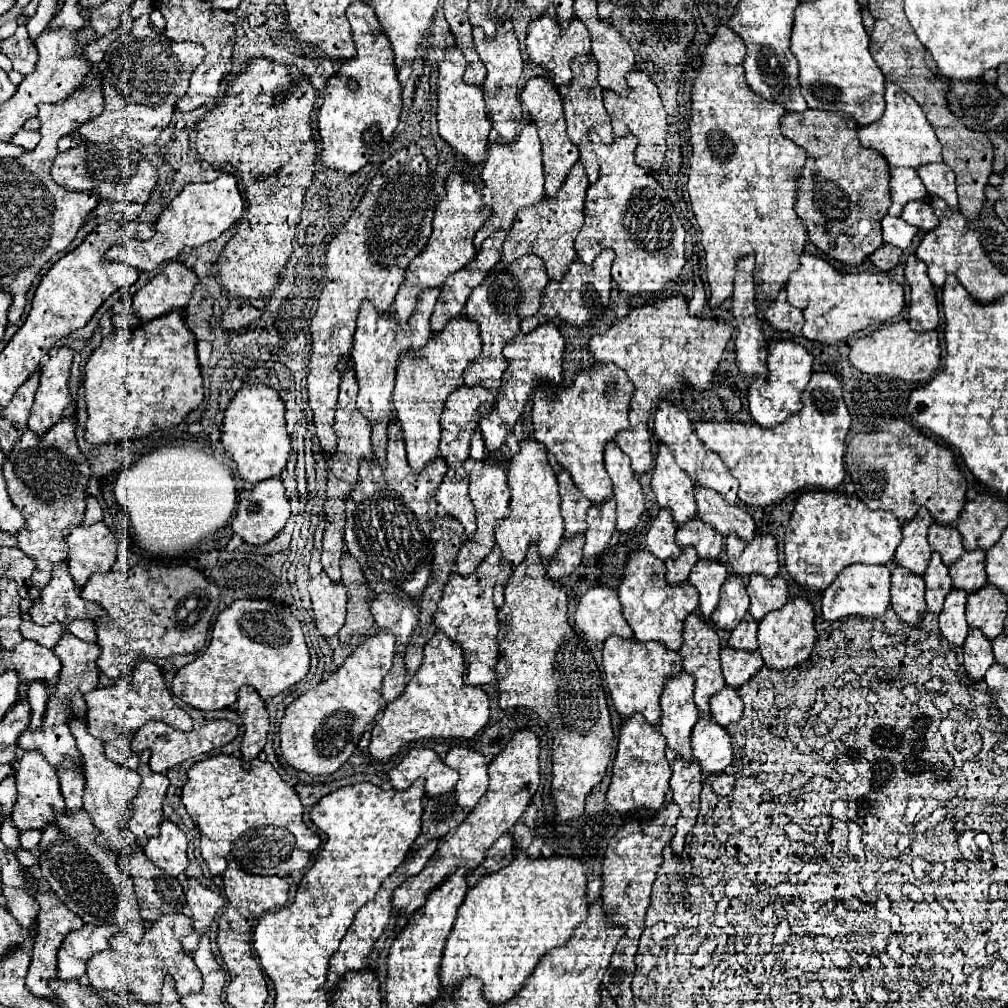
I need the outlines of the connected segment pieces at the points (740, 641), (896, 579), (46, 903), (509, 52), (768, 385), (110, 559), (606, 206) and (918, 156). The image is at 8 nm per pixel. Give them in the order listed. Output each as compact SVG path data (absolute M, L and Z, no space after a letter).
M746 613L744 619L740 621L740 625L732 631L728 645L732 649L754 651L756 649L756 631L758 631L758 621L750 613Z
M896 565L892 569L890 591L892 591L890 605L894 607L898 617L906 621L908 625L920 625L926 613L924 577L910 573L908 569Z
M38 893L36 897L38 905L40 905L40 911L38 911L38 919L36 919L36 937L34 937L34 947L32 947L32 963L30 963L30 969L28 969L28 977L26 977L26 987L32 995L36 997L44 997L44 999L50 999L50 1001L56 1001L54 997L54 991L50 989L50 979L58 979L58 973L56 973L56 955L58 955L58 949L60 949L60 943L62 939L74 931L74 929L82 929L82 919L74 913L70 913L60 901L58 897L54 897L54 893Z
M474 27L472 31L474 35L474 45L476 51L480 55L480 59L486 65L486 81L482 83L482 91L484 91L484 101L486 101L486 115L492 121L492 127L500 133L502 139L506 141L514 141L516 139L516 129L522 117L522 107L520 107L520 99L518 99L518 79L522 73L522 53L518 49L518 39L514 35L514 31L506 31L504 27L496 29L494 39L486 39L480 27Z
M776 339L768 345L768 375L754 377L748 387L748 403L754 421L762 427L774 427L786 421L788 415L802 409L802 391L812 377L812 355L792 339Z
M104 523L66 529L68 571L76 587L84 587L94 573L108 573L116 559L116 541Z
M634 135L616 137L612 145L596 143L594 153L600 161L600 175L594 185L588 187L586 203L584 203L584 225L576 237L576 253L582 263L592 263L594 257L602 249L616 251L614 268L611 268L611 276L614 284L628 293L642 293L642 291L658 291L668 281L674 281L684 263L684 237L686 229L680 217L694 217L690 209L690 197L686 193L686 181L688 181L688 169L672 167L670 161L660 171L642 171L642 167L634 161L634 149L638 145L638 139Z
M886 81L886 109L884 115L870 123L870 125L862 125L858 127L858 139L864 147L870 147L874 151L878 151L892 167L922 167L928 163L940 163L942 161L942 145L936 139L936 133L932 129L932 125L928 123L926 115L922 113L920 105L908 95L902 93L902 89L898 89L898 85Z

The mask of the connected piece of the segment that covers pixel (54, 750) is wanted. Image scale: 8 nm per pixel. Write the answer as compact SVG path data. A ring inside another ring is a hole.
M64 633L64 637L58 641L58 645L54 647L56 657L62 663L62 671L60 671L60 681L54 689L54 693L48 697L48 705L44 711L44 719L42 719L42 729L26 729L26 733L20 735L18 747L22 751L40 751L46 761L58 769L62 765L64 759L72 759L74 765L82 767L82 757L76 749L76 739L70 733L70 721L76 719L86 719L86 703L84 703L84 693L94 691L98 687L98 667L96 667L96 659L100 655L100 647L96 643L86 643L80 641L78 637Z

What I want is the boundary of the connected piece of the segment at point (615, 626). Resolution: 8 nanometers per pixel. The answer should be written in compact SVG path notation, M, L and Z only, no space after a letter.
M610 587L588 589L578 601L574 619L576 627L592 641L602 643L608 635L620 635L624 639L632 637L632 629L620 609L618 593Z

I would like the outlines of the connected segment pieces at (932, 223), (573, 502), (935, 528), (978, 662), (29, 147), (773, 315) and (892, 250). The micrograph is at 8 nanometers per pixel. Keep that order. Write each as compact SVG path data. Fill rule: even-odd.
M908 201L900 217L910 225L918 227L920 231L930 231L938 227L938 217L934 215L932 207L926 201Z
M568 471L558 473L558 483L560 483L560 495L562 495L562 517L564 517L566 537L584 533L586 531L586 511L592 503L578 491Z
M934 521L928 531L928 543L942 555L944 565L952 565L964 553L962 535L954 525L940 525Z
M972 627L962 647L964 647L964 665L966 665L968 675L974 681L984 679L986 669L994 663L990 639L984 633L980 633L980 629Z
M20 129L20 131L10 139L12 145L22 147L24 151L34 151L36 145L38 145L38 141L40 141L40 133L38 133L38 131L24 131L24 129Z
M780 289L778 297L762 307L762 313L764 313L764 319L770 321L770 325L784 333L784 335L790 335L790 337L800 337L802 335L802 325L804 325L804 317L802 317L802 311L792 307L788 301L786 301L786 291Z
M882 245L880 249L876 249L872 255L870 255L870 261L880 269L880 271L890 271L898 265L902 257L902 249L894 247L894 245Z

